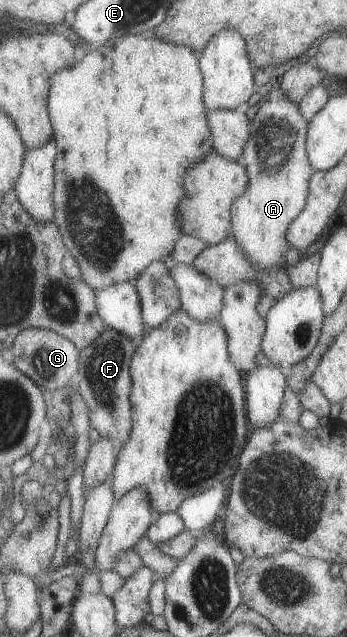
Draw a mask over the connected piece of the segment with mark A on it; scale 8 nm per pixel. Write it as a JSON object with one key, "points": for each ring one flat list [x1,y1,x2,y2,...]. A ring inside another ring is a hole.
{"points":[[285,94,277,101,267,101,258,110,252,121,252,135,244,148,242,163,246,165,249,175,248,191,240,196,233,210,233,233,240,247,247,253,251,261,264,270,287,269,284,255,291,243,287,233,292,222,304,211,315,169,307,150,309,121,304,117,300,104,292,101]]}

